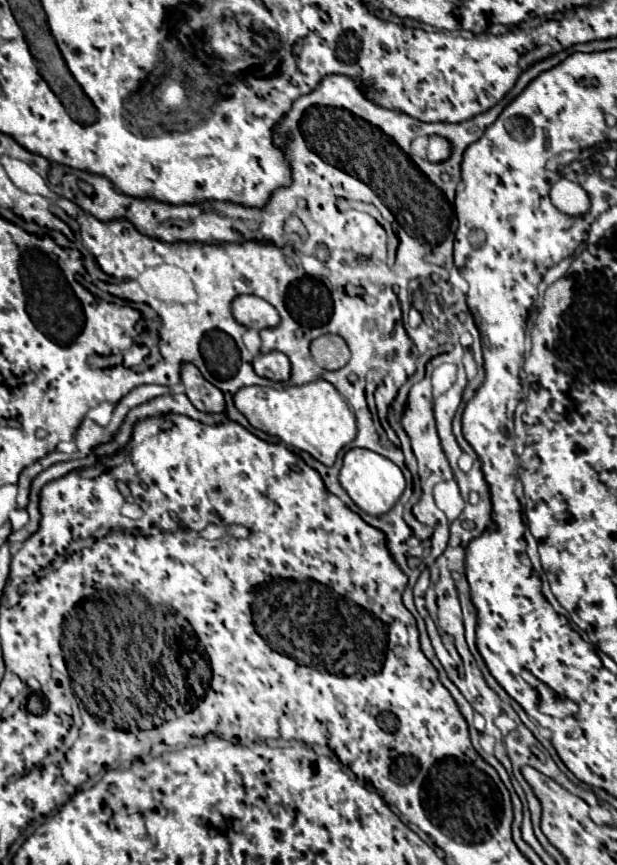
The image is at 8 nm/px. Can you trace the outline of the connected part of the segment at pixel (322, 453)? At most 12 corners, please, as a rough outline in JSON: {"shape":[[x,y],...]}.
{"shape":[[324,379],[234,395],[254,429],[326,467],[356,437]]}

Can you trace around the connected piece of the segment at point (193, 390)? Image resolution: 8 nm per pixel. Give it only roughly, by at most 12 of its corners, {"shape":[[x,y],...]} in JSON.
{"shape":[[182,363],[186,395],[198,411],[224,411],[222,391]]}

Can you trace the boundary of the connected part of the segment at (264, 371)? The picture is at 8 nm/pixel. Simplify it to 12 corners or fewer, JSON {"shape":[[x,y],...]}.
{"shape":[[280,351],[254,359],[254,371],[272,381],[290,379],[290,361]]}

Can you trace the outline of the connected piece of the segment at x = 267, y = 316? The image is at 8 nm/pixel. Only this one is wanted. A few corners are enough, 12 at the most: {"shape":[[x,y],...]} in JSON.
{"shape":[[238,295],[232,315],[256,331],[274,327],[278,311],[256,295]]}

